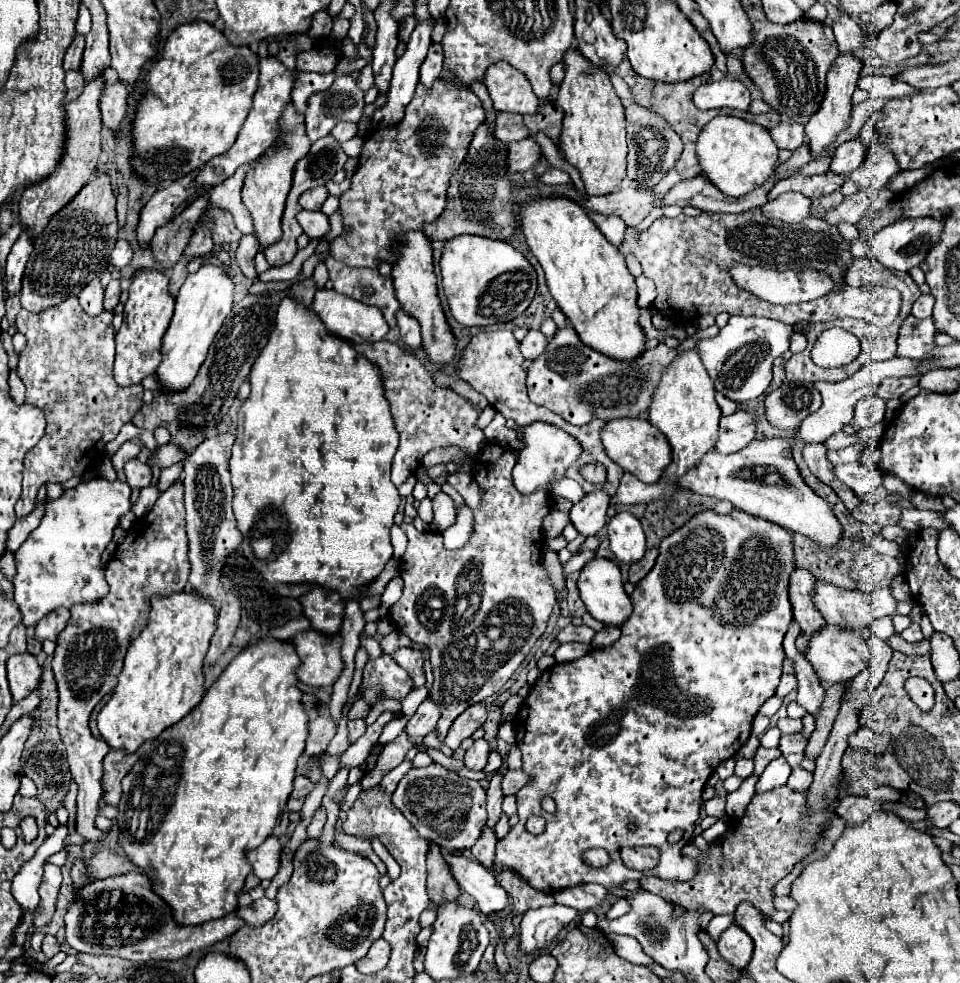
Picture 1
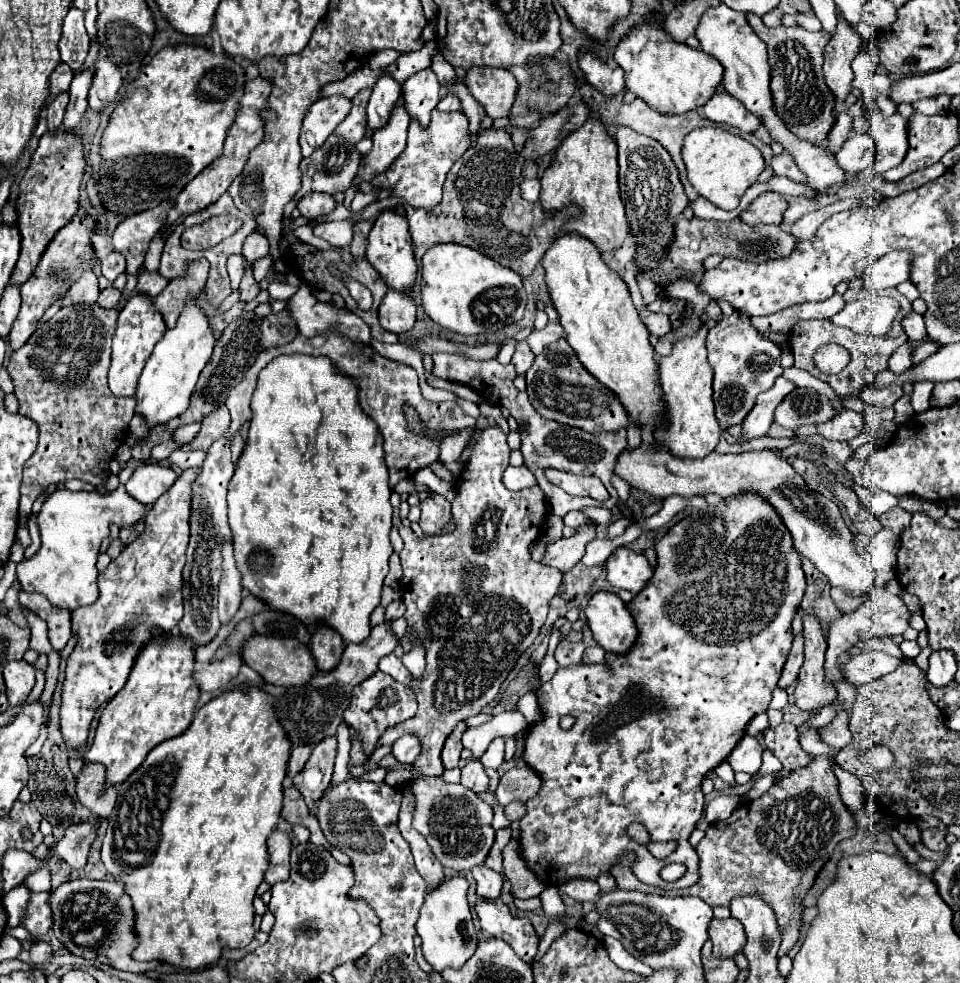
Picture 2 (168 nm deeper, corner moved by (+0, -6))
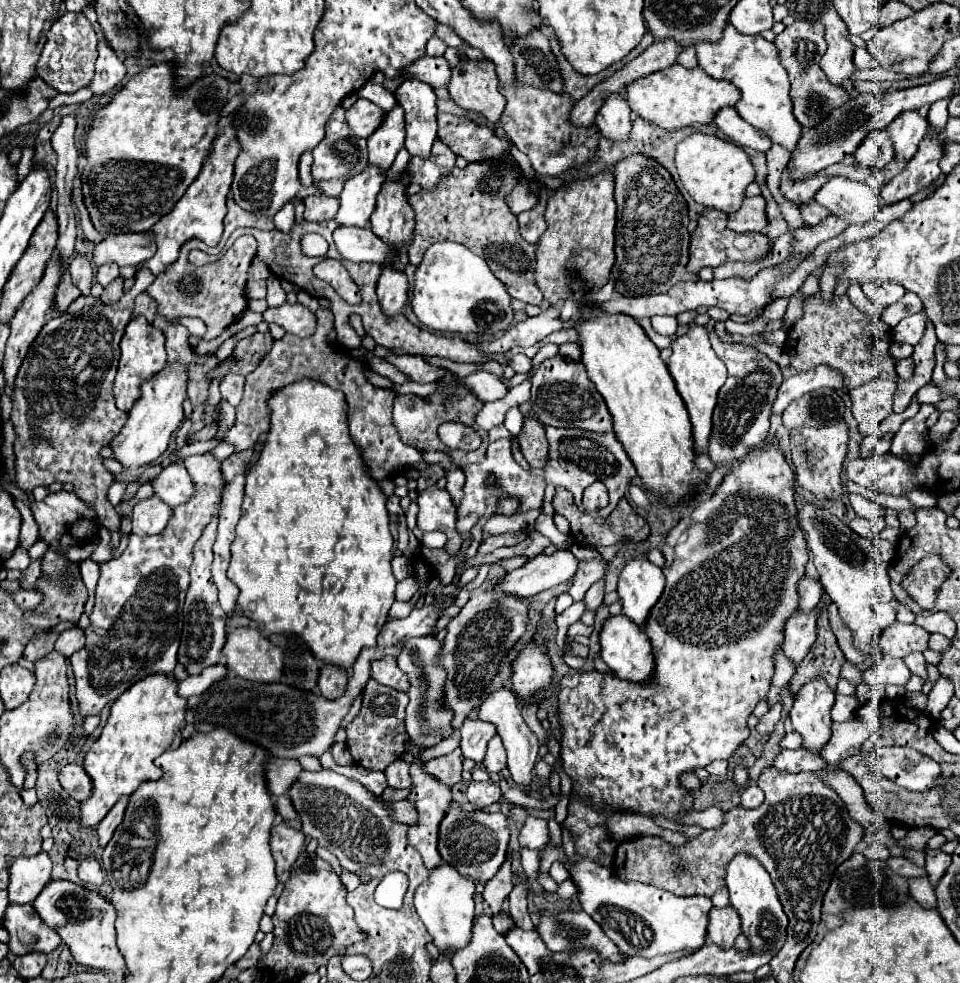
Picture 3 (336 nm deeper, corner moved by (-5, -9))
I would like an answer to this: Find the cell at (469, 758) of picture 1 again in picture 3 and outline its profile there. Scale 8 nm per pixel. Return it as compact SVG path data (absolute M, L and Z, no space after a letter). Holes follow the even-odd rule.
M471 780L469 788L467 788L467 798L477 808L485 808L489 804L495 804L501 798L501 788L493 780L487 780L487 782L475 782L475 780Z

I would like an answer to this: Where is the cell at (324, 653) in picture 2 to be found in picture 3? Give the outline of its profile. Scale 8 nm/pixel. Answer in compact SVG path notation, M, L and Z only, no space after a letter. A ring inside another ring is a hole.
M323 664L319 670L319 690L325 698L339 698L347 686L347 672L341 666Z

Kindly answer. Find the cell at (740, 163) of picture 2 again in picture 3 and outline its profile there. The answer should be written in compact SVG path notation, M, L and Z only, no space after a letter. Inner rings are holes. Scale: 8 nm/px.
M695 132L677 144L675 164L685 190L697 204L723 210L727 214L733 214L741 208L745 188L755 180L753 162L749 162L749 156L741 146L701 132Z

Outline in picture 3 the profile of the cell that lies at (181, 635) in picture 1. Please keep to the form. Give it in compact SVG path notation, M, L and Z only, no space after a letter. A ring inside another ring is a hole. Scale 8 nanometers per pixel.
M149 674L149 678L135 682L117 702L111 706L107 724L101 736L85 754L83 766L93 778L93 794L81 802L81 824L97 826L113 804L123 794L131 794L143 780L161 778L161 770L153 760L165 750L175 750L183 742L185 706L187 700L177 694L179 682L173 674Z

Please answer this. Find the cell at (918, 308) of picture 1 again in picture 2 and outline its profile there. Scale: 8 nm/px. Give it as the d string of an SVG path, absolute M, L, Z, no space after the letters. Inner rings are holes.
M908 313L902 319L902 329L908 335L908 339L916 341L916 339L924 339L926 337L926 327L924 327L924 317L918 313Z

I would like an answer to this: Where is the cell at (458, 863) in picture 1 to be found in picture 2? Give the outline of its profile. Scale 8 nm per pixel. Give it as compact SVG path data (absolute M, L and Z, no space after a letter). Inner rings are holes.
M478 899L476 913L486 933L504 939L524 963L534 963L540 937L536 935L528 917L514 917L502 899L496 899L496 903Z

